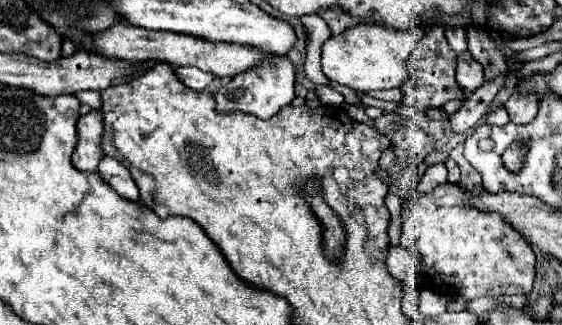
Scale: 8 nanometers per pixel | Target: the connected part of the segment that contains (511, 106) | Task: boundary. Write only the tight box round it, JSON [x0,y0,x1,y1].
[505,94,539,124]

